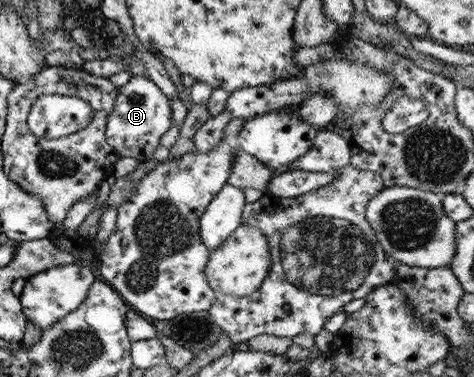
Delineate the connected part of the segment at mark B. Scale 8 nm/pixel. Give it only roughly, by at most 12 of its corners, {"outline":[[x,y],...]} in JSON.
{"outline":[[147,76],[118,88],[104,138],[120,157],[152,158],[173,128],[170,99]]}

